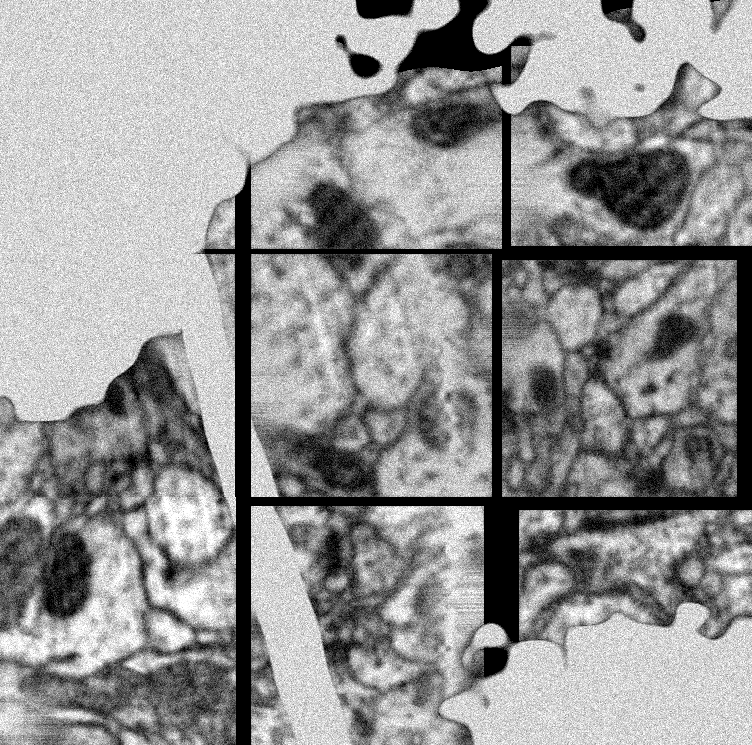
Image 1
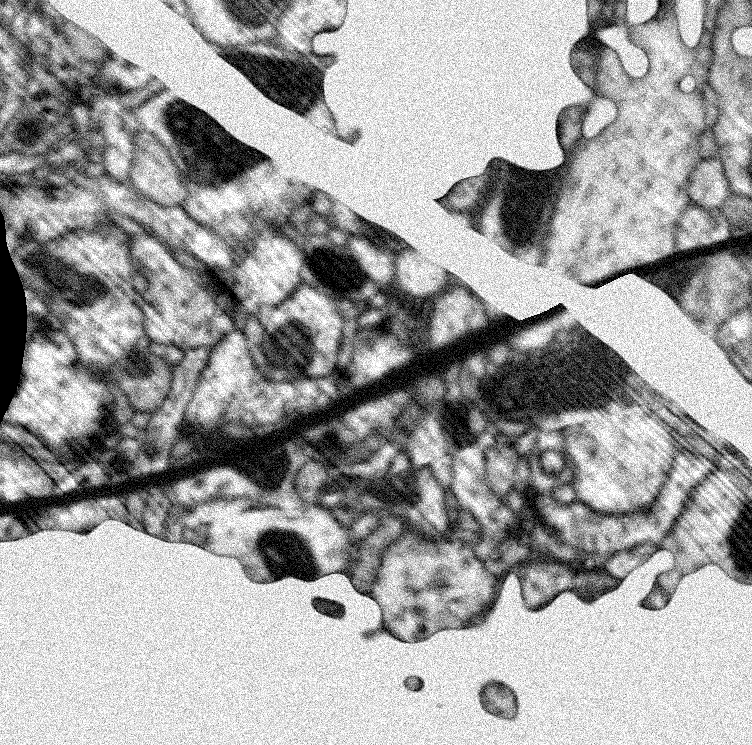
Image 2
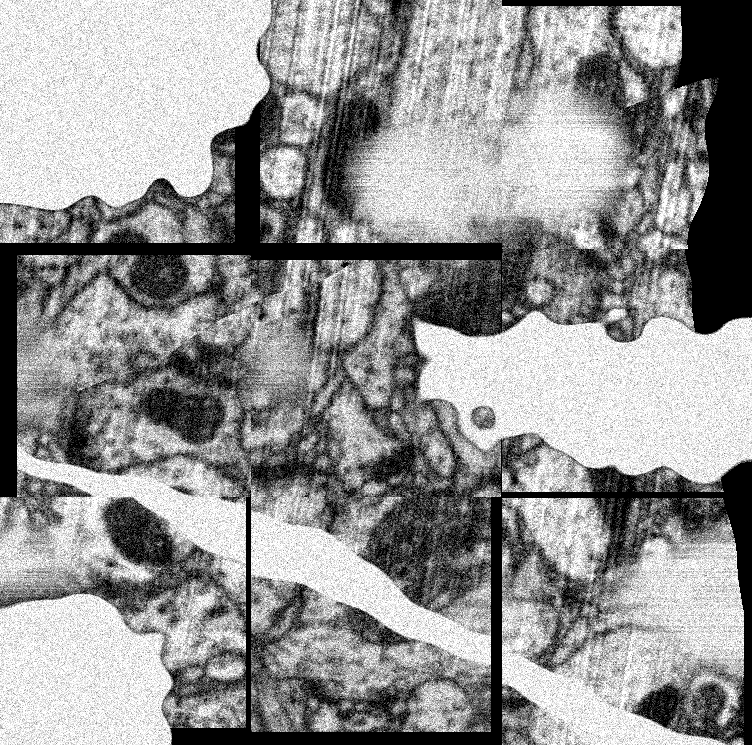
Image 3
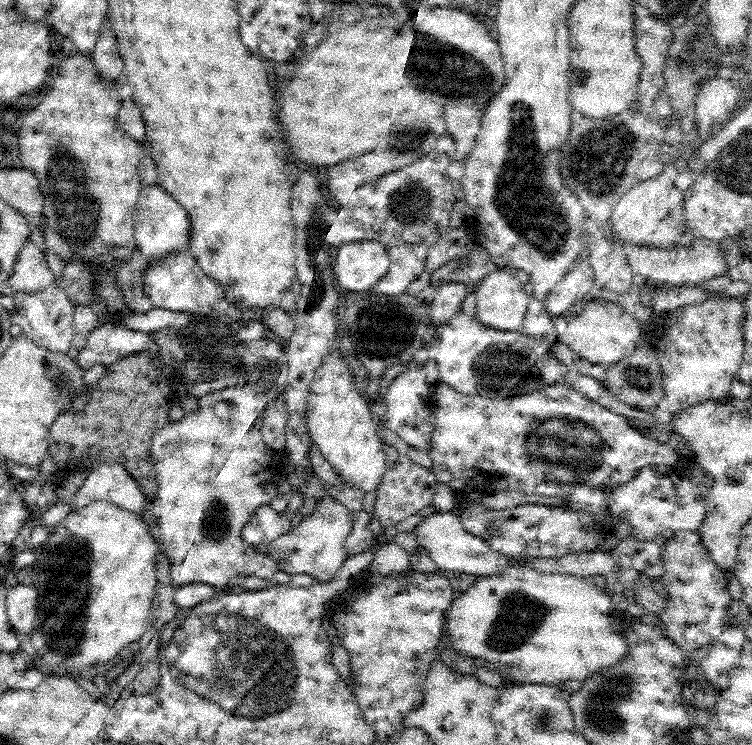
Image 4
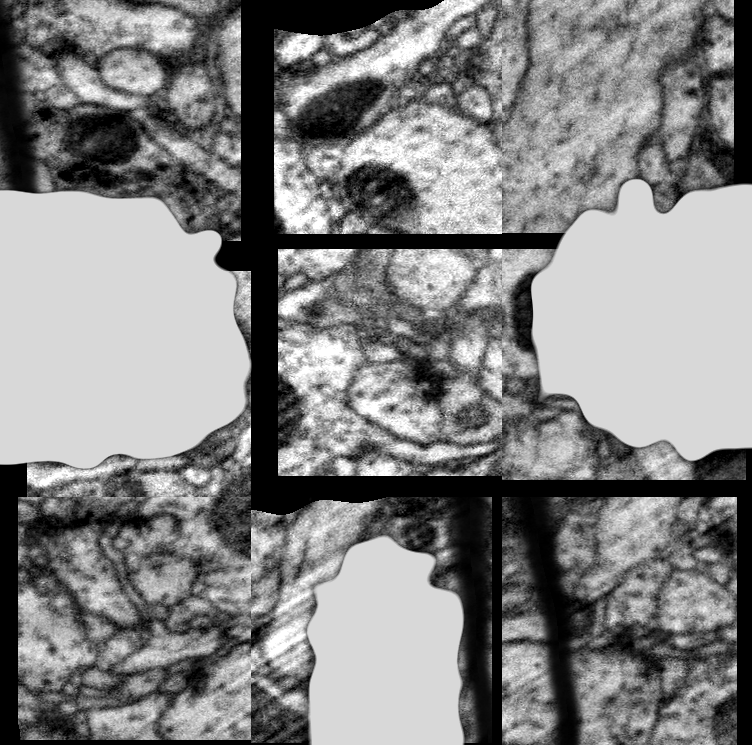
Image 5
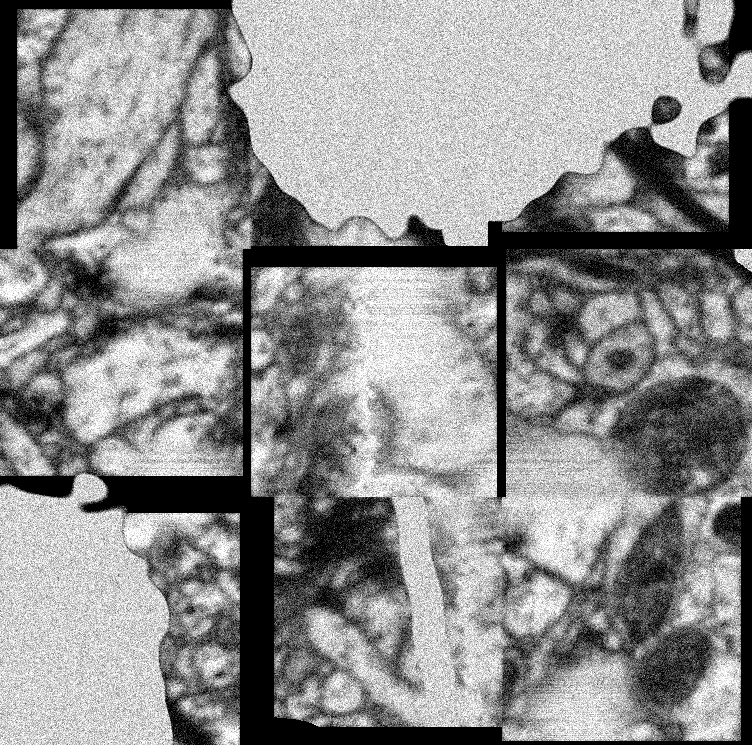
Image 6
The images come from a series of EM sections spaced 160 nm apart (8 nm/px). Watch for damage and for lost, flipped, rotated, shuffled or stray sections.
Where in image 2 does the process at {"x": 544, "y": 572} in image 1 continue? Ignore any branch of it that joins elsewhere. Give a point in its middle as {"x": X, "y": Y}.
{"x": 313, "y": 475}

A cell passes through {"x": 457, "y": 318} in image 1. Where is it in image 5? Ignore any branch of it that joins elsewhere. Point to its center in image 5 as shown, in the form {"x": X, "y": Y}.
{"x": 134, "y": 71}

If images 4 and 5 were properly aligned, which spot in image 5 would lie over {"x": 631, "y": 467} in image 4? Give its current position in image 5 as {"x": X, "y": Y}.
{"x": 201, "y": 524}

